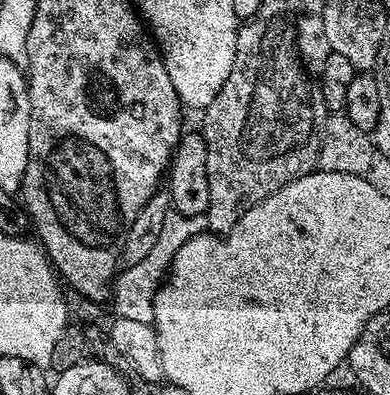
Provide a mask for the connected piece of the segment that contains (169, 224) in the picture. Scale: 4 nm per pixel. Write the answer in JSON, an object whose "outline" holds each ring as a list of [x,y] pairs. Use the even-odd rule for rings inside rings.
{"outline":[[[171,209],[165,215],[160,236],[152,250],[138,264],[129,267],[129,269],[120,272],[112,284],[111,302],[115,309],[114,314],[120,318],[129,321],[138,321],[152,324],[153,305],[155,304],[155,295],[162,286],[167,272],[170,270],[173,257],[177,250],[185,245],[185,241],[195,235],[204,234],[209,229],[208,217],[203,214],[187,215]]]}

